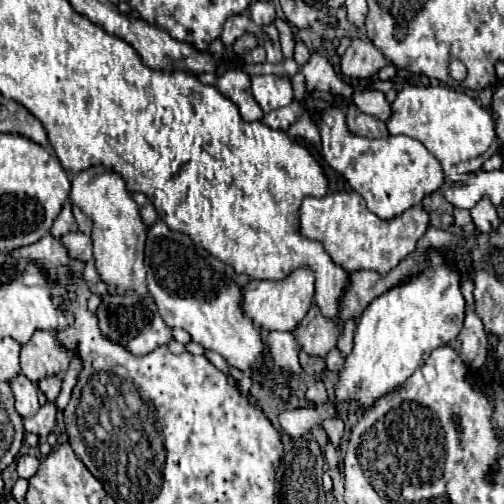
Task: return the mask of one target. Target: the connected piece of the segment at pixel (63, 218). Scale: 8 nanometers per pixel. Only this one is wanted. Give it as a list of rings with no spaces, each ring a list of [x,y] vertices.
[[[67,201],[59,213],[59,217],[55,219],[53,227],[51,227],[51,235],[53,237],[63,237],[65,233],[71,233],[71,231],[77,231],[77,221],[73,217],[73,211],[71,211],[71,201]]]

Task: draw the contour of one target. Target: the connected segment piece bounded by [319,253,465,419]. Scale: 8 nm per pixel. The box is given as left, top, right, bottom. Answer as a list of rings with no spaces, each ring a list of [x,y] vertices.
[[[431,253],[429,259],[435,265],[435,271],[411,281],[405,287],[383,293],[359,317],[353,351],[345,357],[335,383],[335,403],[319,407],[319,413],[325,419],[339,417],[341,413],[363,415],[363,411],[371,409],[379,397],[385,397],[391,389],[403,385],[403,381],[407,381],[407,377],[411,377],[415,369],[427,361],[433,349],[459,335],[465,317],[459,277],[445,269],[439,253]]]

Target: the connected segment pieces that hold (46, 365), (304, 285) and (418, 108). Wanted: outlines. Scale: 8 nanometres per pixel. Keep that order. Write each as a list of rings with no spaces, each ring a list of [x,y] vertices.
[[[35,331],[21,347],[21,373],[31,381],[57,375],[69,367],[69,353],[63,351],[51,331]]]
[[[297,269],[281,281],[255,281],[253,287],[245,287],[243,293],[243,311],[255,325],[267,331],[293,331],[315,299],[315,275],[311,269]]]
[[[407,85],[397,93],[391,109],[395,109],[395,113],[391,113],[391,121],[387,121],[387,131],[391,135],[419,139],[441,163],[445,181],[451,185],[463,185],[463,181],[469,181],[469,177],[479,173],[481,165],[499,151],[491,113],[463,91]]]

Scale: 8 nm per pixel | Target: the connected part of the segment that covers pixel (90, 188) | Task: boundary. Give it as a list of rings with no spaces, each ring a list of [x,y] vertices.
[[[97,169],[81,171],[71,183],[71,201],[77,205],[91,221],[93,221],[93,257],[101,279],[109,287],[117,287],[121,293],[137,291],[145,293],[145,265],[143,265],[143,249],[145,249],[145,233],[147,227],[139,217],[139,207],[129,195],[123,177],[115,171],[97,173]]]

